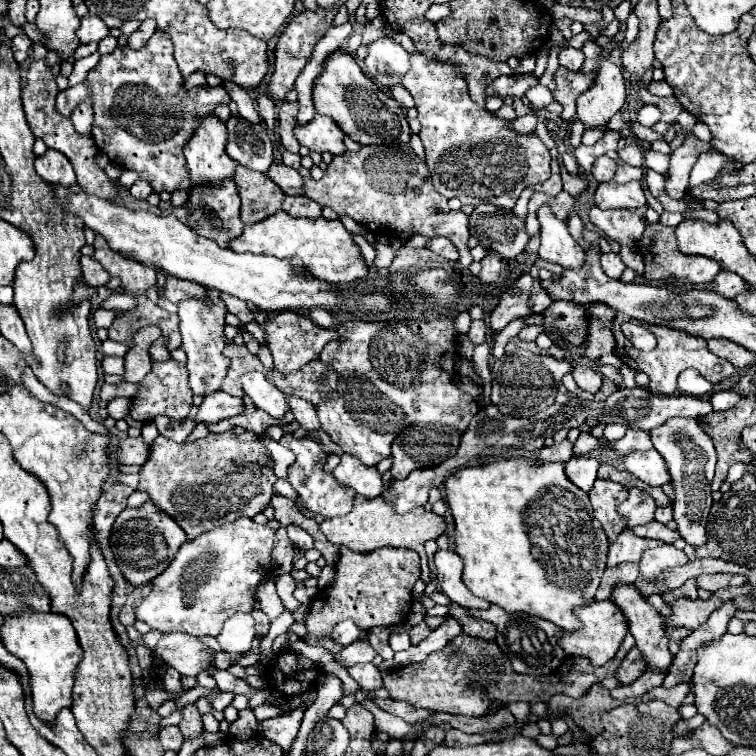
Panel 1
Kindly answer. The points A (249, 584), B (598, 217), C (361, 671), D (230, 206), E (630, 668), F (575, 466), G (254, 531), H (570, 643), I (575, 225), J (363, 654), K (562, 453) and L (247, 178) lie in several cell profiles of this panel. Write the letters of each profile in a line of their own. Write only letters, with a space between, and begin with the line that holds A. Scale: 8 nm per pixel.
A G
B
C
D
E
F
H
I
J
K
L

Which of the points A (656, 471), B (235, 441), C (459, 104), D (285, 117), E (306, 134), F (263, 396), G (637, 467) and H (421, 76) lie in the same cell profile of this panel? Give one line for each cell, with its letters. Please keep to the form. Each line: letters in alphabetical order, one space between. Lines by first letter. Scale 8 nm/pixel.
A G
B
C H
D
E
F

